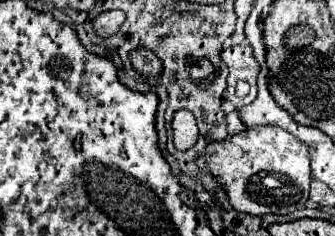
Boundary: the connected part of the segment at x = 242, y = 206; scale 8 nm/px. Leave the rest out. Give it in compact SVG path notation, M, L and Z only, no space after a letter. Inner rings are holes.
M273 125L247 127L223 141L207 143L195 159L195 165L221 183L235 211L249 215L289 215L303 209L309 197L309 149L303 141Z

